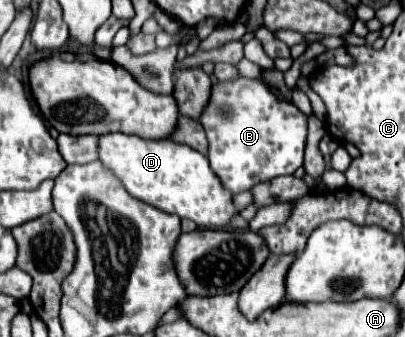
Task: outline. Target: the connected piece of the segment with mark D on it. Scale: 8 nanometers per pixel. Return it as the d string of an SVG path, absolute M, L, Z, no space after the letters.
M118 132L104 134L98 140L98 160L122 182L122 186L126 188L130 196L162 212L188 218L196 222L200 228L224 228L236 212L232 206L232 194L226 194L226 190L222 190L218 176L208 166L208 158L204 154L198 154L198 150L190 150L188 146L182 146L174 140L144 140L138 136L128 136L128 134L118 134Z

